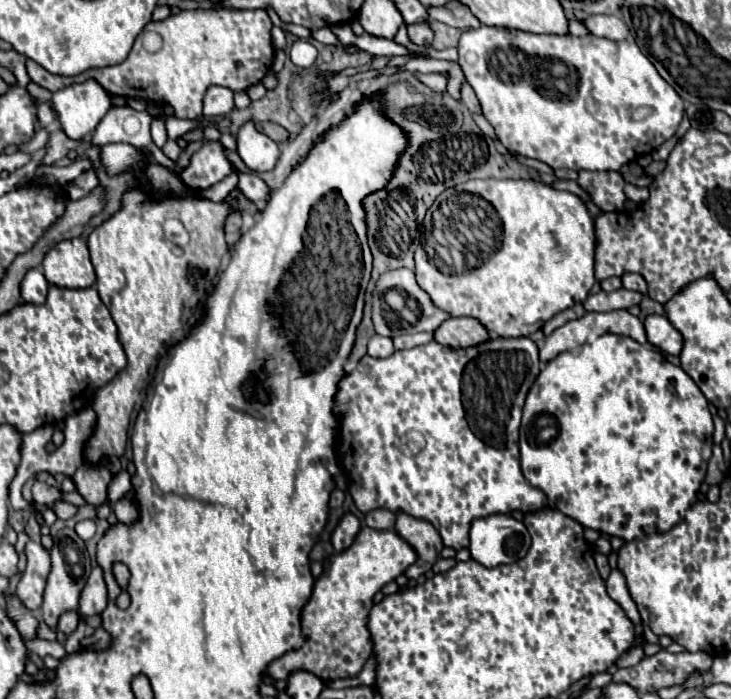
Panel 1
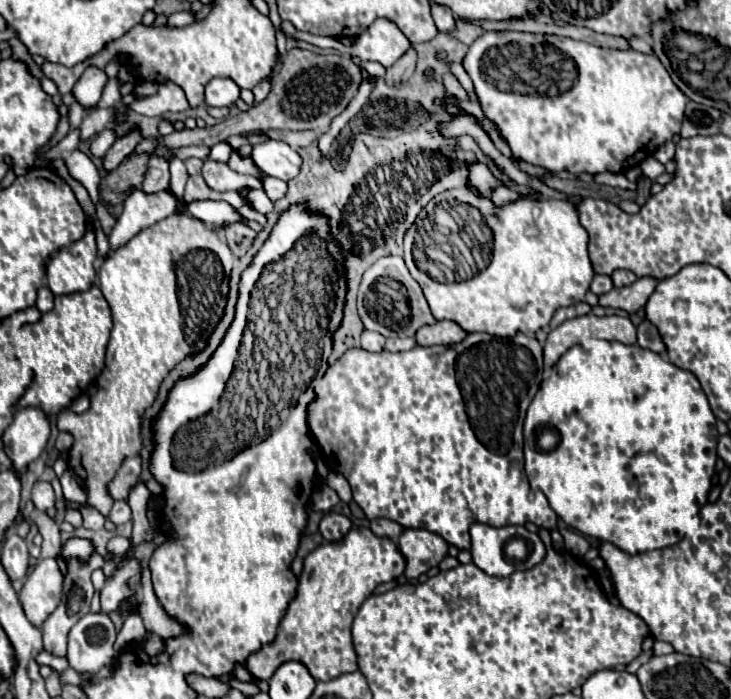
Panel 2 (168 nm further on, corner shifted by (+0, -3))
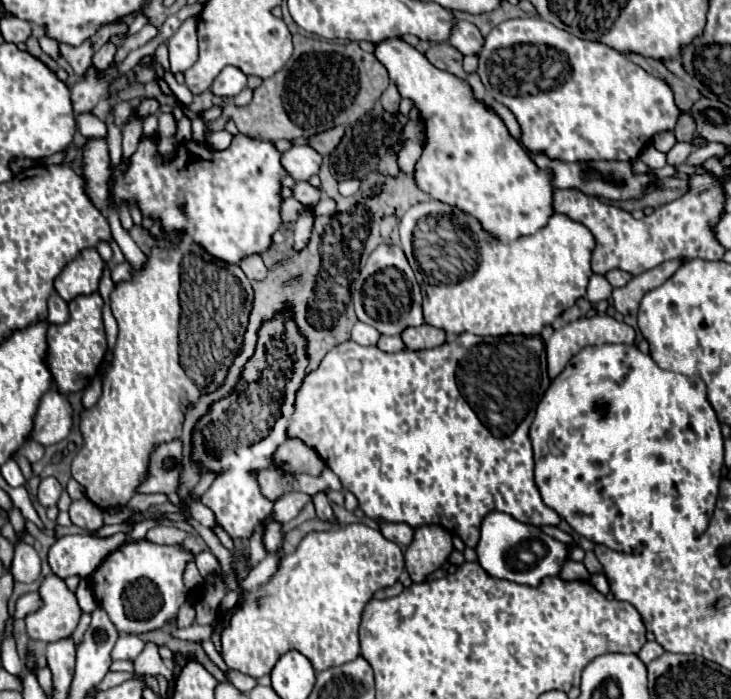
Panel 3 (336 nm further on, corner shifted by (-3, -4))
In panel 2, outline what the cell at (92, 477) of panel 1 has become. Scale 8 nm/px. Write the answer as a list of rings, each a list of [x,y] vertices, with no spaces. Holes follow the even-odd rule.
[[[129,457],[123,461],[115,479],[109,483],[109,493],[113,499],[127,499],[127,493],[139,483],[141,477],[141,457]]]

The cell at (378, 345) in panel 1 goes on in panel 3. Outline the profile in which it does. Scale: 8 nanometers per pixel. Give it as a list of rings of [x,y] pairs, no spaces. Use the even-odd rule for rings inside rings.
[[[356,322],[356,326],[352,328],[352,340],[362,346],[376,346],[378,338],[380,338],[380,332],[372,326],[362,324],[362,322]]]

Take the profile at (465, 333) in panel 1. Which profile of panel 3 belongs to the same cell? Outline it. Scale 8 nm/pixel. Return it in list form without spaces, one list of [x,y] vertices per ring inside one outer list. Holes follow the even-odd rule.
[[[422,324],[422,326],[416,326],[416,328],[404,330],[402,340],[406,342],[406,348],[410,348],[410,350],[436,348],[436,346],[442,346],[446,342],[446,332],[442,328]]]

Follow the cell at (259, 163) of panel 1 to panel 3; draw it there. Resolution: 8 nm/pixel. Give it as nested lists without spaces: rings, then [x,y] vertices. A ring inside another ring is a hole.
[[[292,146],[290,150],[282,152],[282,166],[296,182],[308,180],[312,174],[318,174],[320,164],[320,154],[310,146]]]

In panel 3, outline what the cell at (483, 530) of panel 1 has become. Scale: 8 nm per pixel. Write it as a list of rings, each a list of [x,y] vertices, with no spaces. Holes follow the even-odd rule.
[[[490,512],[482,520],[480,540],[476,546],[478,562],[480,566],[494,578],[512,580],[518,584],[536,586],[546,576],[556,576],[562,570],[562,564],[568,558],[568,544],[562,544],[548,534],[544,534],[540,528],[522,524],[508,514],[502,512]],[[524,564],[524,566],[520,566]]]

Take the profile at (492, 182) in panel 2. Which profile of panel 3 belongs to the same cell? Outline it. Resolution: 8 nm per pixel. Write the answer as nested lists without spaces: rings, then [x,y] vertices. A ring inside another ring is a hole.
[[[386,38],[374,46],[374,56],[388,70],[400,96],[416,104],[426,124],[424,154],[414,174],[418,186],[432,198],[472,214],[502,242],[542,228],[552,214],[550,170],[542,172],[534,166],[530,154],[510,136],[502,120],[474,100],[466,82],[434,68],[422,52],[402,38]]]

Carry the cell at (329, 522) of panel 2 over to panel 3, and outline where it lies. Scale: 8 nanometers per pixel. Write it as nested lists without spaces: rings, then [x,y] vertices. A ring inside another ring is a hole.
[[[316,494],[314,496],[314,506],[316,506],[316,512],[318,512],[318,518],[320,520],[326,520],[326,522],[336,522],[336,516],[330,508],[330,502],[326,500],[326,494]]]

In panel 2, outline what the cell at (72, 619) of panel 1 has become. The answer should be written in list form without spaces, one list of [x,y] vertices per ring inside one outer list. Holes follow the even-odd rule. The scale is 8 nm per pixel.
[[[103,611],[87,613],[69,633],[69,651],[67,651],[69,667],[75,669],[79,675],[81,673],[99,673],[103,667],[113,667],[113,663],[119,657],[119,651],[113,649],[115,639],[117,639],[117,631],[107,613],[103,613]]]

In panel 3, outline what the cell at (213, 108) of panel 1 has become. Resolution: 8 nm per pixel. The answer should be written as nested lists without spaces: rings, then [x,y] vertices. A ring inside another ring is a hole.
[[[228,66],[226,70],[222,70],[222,74],[218,74],[218,78],[212,84],[212,94],[214,96],[222,96],[222,98],[232,98],[236,94],[240,94],[246,88],[246,76],[234,68]]]

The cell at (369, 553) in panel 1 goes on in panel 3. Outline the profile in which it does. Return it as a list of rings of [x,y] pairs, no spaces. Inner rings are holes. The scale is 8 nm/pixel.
[[[350,524],[338,526],[328,532],[310,532],[300,542],[294,554],[282,556],[276,576],[260,586],[256,592],[250,592],[244,608],[236,610],[230,626],[222,630],[222,658],[228,668],[248,674],[256,680],[264,674],[270,674],[278,658],[290,650],[298,650],[300,654],[304,654],[312,662],[316,672],[352,662],[360,656],[358,626],[364,606],[376,590],[392,586],[402,572],[402,548],[382,538],[380,530],[368,528],[364,524]]]

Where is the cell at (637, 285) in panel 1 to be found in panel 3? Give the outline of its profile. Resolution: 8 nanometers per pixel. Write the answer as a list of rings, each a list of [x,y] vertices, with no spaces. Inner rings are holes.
[[[610,270],[610,272],[606,274],[606,278],[608,278],[608,282],[610,282],[614,288],[620,288],[620,286],[626,286],[626,284],[632,280],[632,274],[628,274],[628,272],[624,272],[624,270]]]

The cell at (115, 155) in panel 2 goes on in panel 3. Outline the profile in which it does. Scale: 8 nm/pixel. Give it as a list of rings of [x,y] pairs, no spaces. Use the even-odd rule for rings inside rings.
[[[144,98],[144,100],[142,100],[138,106],[136,106],[134,114],[136,114],[138,118],[146,120],[148,116],[152,116],[152,114],[158,114],[158,102],[156,102],[156,100],[150,100],[150,98]]]

